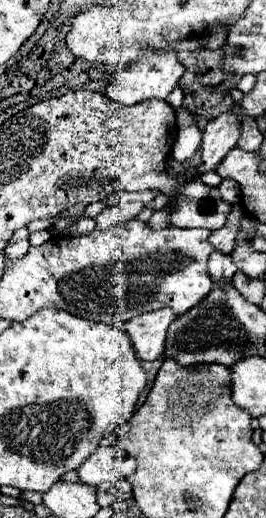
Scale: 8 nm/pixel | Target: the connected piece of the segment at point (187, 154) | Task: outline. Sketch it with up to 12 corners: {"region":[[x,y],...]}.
{"region":[[198,126],[178,132],[174,158],[190,162],[202,142]]}

